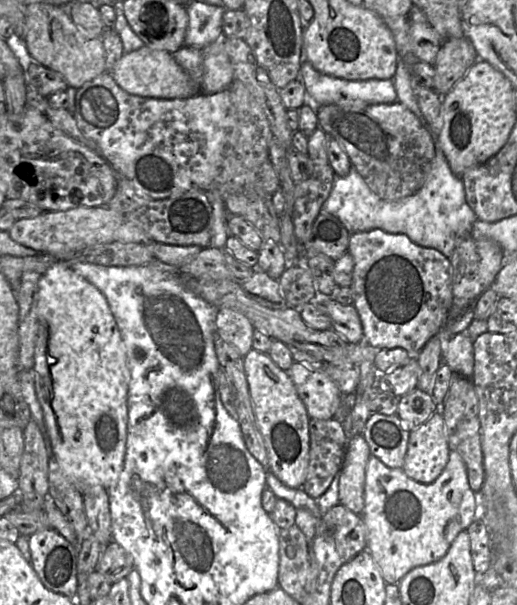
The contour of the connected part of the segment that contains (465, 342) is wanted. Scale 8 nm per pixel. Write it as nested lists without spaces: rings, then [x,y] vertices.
[[[467,332],[457,333],[442,342],[442,358],[455,374],[472,379],[474,372],[473,340]]]

